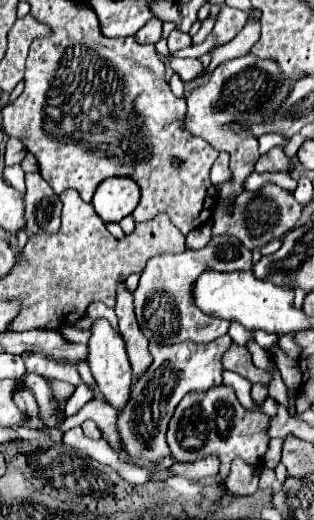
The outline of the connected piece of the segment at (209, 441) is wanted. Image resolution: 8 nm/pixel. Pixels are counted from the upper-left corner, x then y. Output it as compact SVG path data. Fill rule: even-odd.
M220 384L206 392L188 392L174 410L168 424L168 446L178 462L194 462L208 454L222 456L220 476L228 476L234 458L244 458L250 464L258 464L268 448L270 416L260 410L246 410L232 386Z

